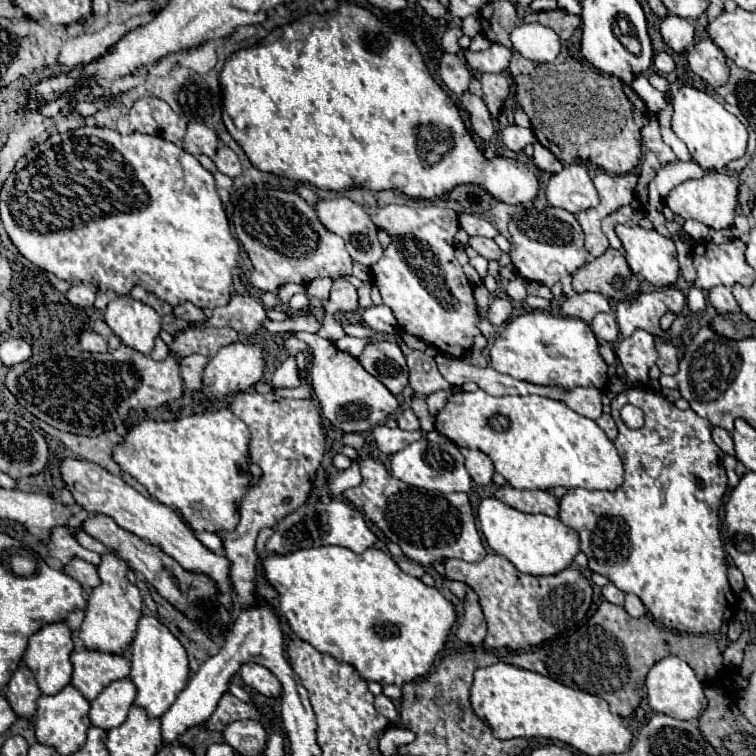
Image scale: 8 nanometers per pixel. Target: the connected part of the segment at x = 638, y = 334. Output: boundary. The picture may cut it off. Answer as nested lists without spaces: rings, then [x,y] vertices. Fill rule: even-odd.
[[[636,330],[628,338],[620,338],[616,354],[626,370],[630,386],[644,386],[648,382],[648,368],[656,362],[658,352],[654,348],[654,336],[646,330]]]

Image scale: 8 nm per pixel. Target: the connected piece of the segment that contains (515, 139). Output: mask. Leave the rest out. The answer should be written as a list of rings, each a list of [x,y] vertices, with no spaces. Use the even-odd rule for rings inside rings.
[[[516,124],[502,128],[502,142],[506,144],[506,148],[510,148],[512,152],[522,152],[522,148],[526,144],[534,144],[536,136],[530,128],[520,128]]]

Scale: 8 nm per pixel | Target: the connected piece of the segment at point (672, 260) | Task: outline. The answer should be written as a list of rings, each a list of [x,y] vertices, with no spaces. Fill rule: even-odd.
[[[618,226],[616,234],[624,244],[634,274],[642,274],[656,288],[676,284],[678,260],[672,240],[642,226]]]

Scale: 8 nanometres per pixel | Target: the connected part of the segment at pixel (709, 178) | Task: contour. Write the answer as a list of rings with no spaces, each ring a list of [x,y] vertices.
[[[708,172],[704,178],[698,180],[686,180],[680,182],[670,194],[666,196],[666,206],[682,216],[684,220],[692,218],[698,220],[714,230],[730,228],[734,222],[734,210],[736,210],[736,196],[738,196],[738,184],[724,172]]]

